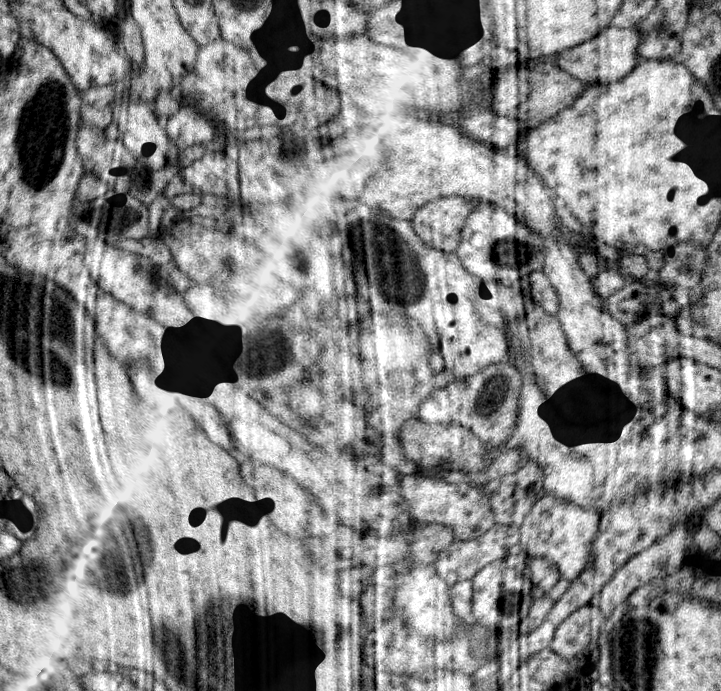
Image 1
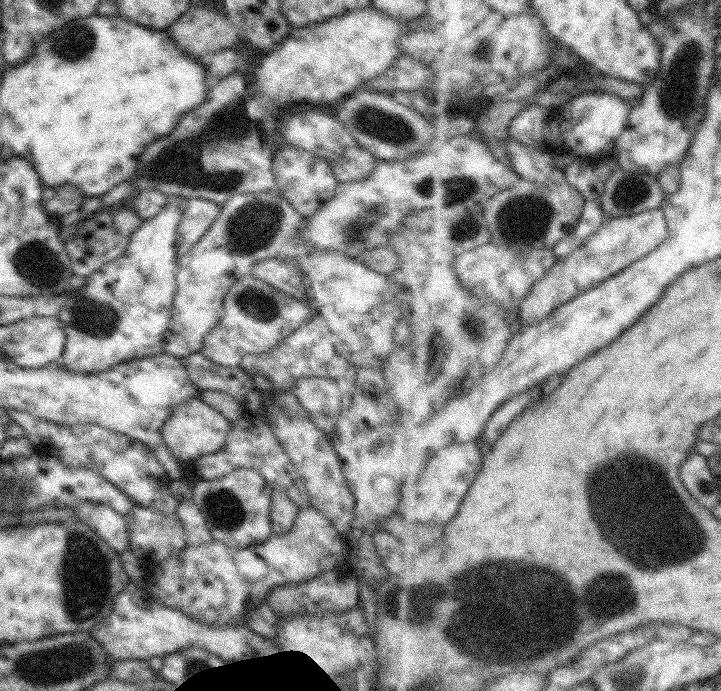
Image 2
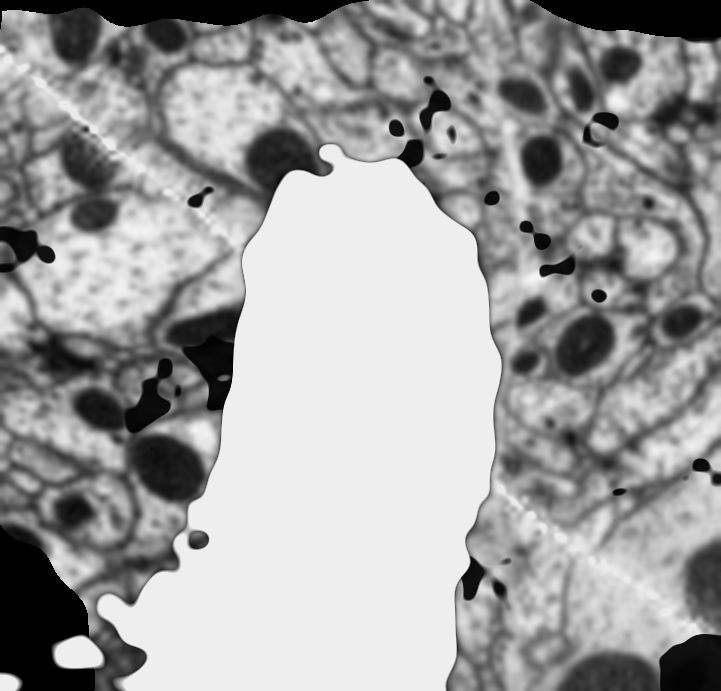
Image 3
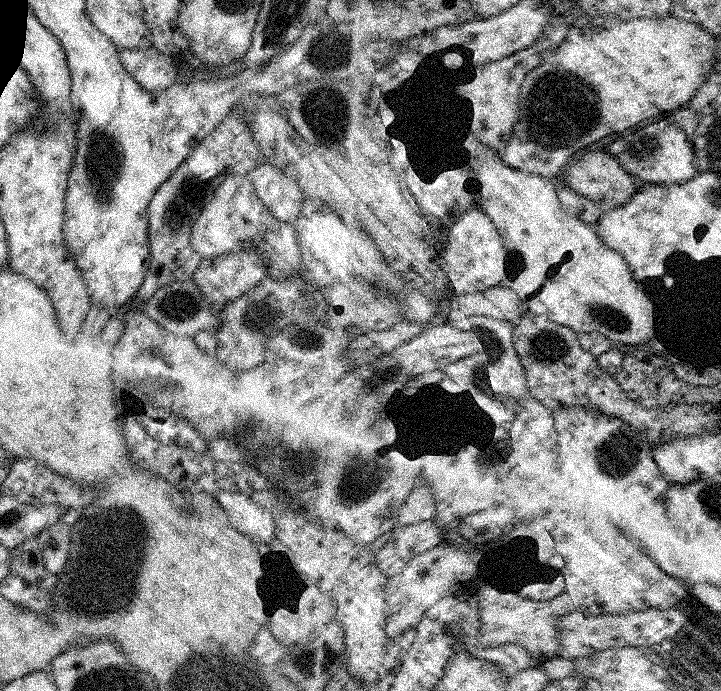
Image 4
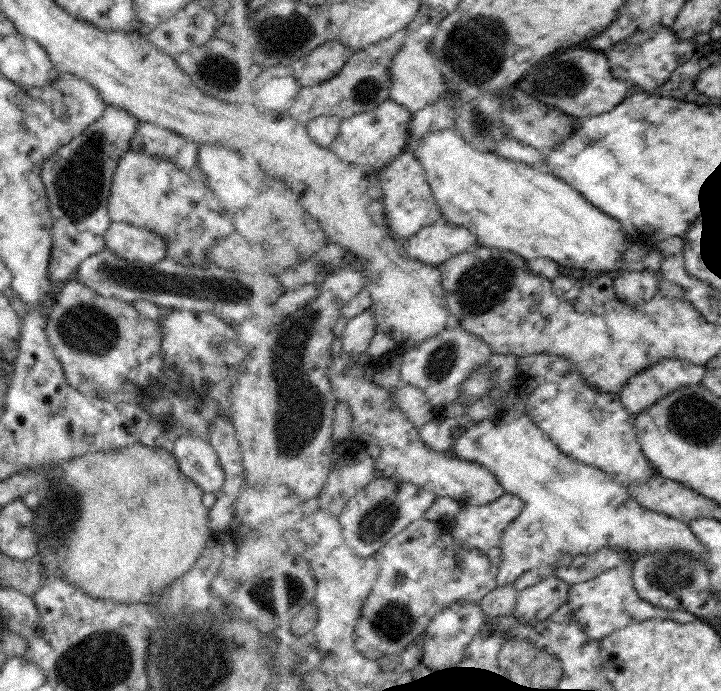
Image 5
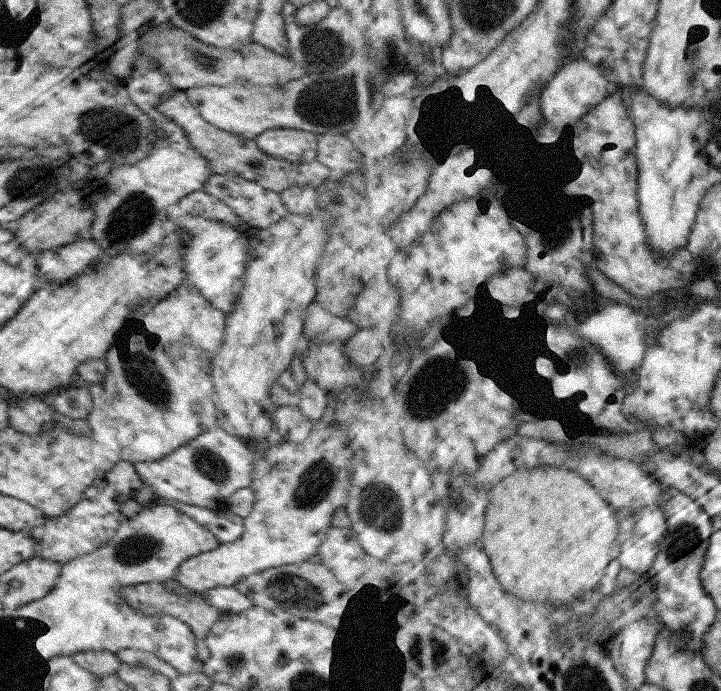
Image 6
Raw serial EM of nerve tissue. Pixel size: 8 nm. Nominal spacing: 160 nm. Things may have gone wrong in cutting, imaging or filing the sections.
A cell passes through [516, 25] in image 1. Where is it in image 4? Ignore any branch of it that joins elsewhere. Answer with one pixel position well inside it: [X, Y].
[614, 73]

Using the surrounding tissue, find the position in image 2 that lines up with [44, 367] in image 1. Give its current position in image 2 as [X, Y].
[672, 343]

